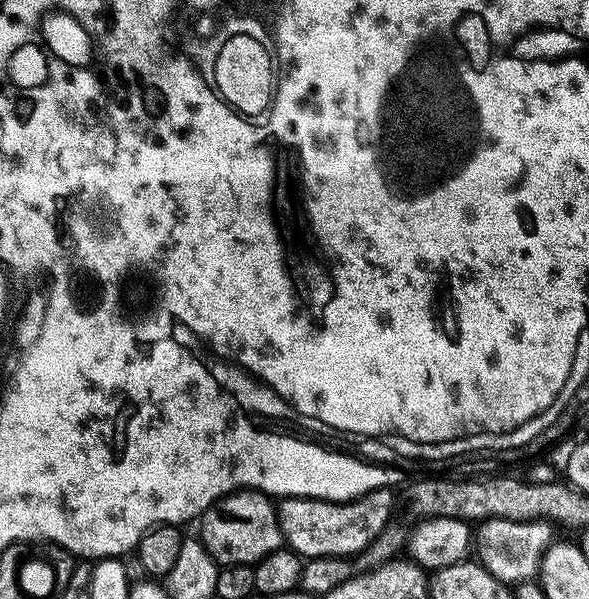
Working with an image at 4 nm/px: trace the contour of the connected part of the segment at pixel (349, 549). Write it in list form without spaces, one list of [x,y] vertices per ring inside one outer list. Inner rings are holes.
[[[390,487],[373,489],[355,500],[335,504],[308,496],[288,496],[277,504],[283,543],[307,560],[322,556],[352,558],[370,546],[395,516],[395,492]]]

